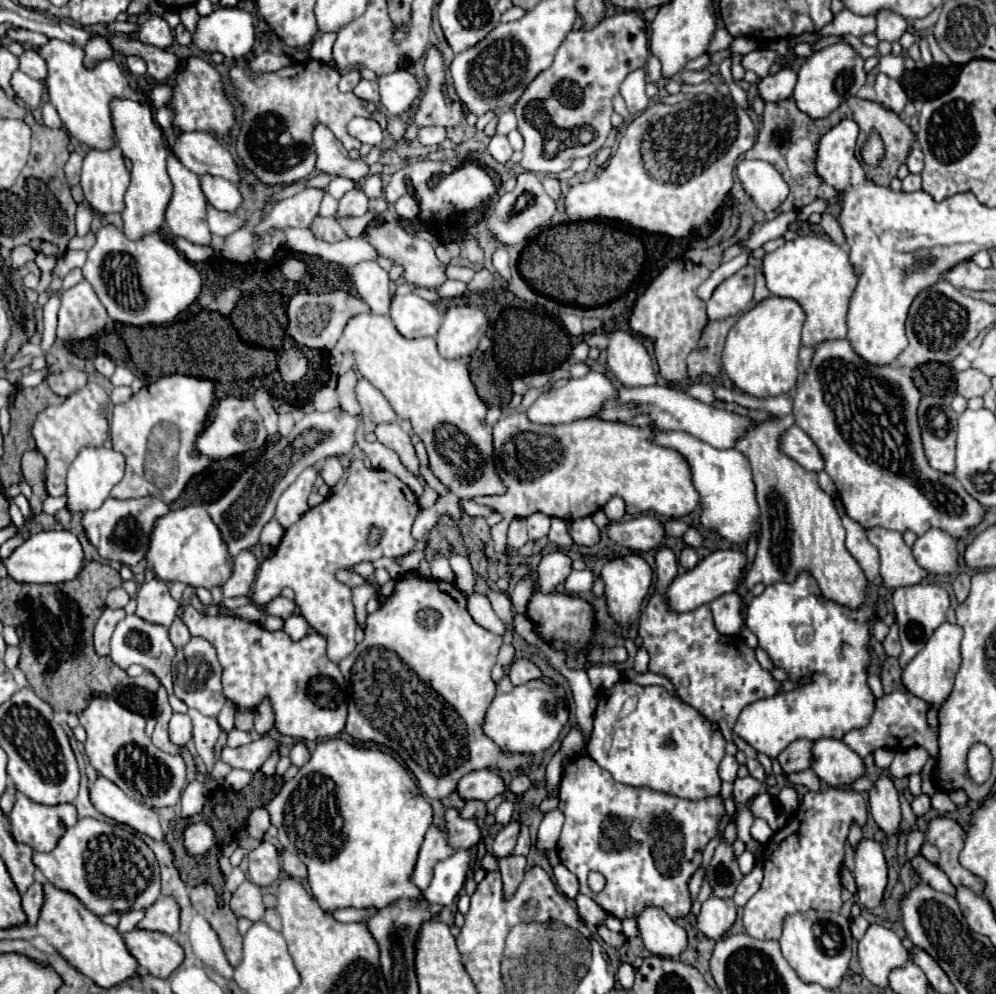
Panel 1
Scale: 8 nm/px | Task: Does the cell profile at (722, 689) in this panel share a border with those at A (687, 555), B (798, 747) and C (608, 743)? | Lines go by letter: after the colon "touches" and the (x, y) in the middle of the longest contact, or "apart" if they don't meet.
A: touches (678, 563)
B: apart
C: touches (693, 707)

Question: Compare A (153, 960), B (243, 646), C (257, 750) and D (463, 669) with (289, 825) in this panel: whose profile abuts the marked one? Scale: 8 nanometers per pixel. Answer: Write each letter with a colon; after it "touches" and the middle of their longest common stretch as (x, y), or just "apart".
A: apart
B: touches (328, 738)
C: apart
D: touches (416, 782)

